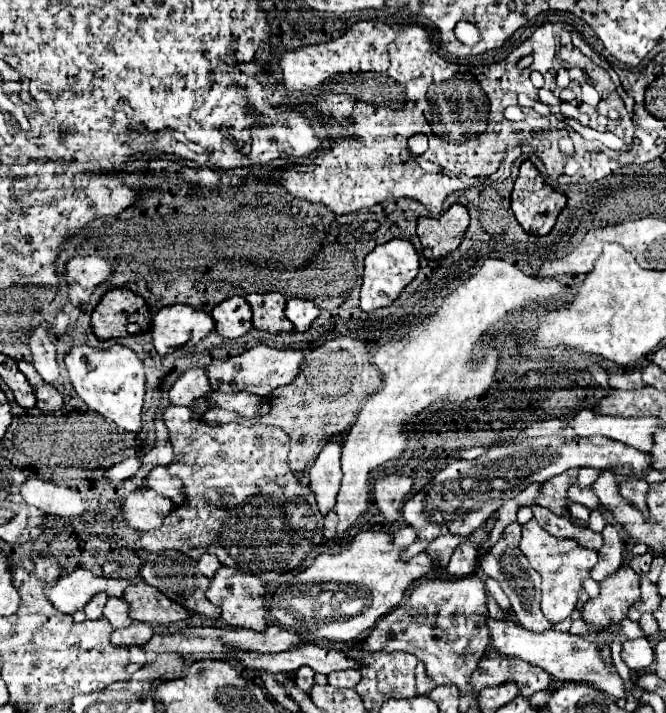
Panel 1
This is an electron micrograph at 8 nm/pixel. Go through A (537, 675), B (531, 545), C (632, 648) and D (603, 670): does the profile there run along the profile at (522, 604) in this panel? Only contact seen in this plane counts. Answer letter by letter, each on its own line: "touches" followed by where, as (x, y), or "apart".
A: apart
B: touches (536, 573)
C: apart
D: touches (529, 628)

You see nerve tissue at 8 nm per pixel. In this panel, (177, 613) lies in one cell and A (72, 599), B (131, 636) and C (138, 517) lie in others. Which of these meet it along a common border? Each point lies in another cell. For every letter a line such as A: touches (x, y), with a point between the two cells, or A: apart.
A: touches (125, 589)
B: touches (145, 622)
C: apart

